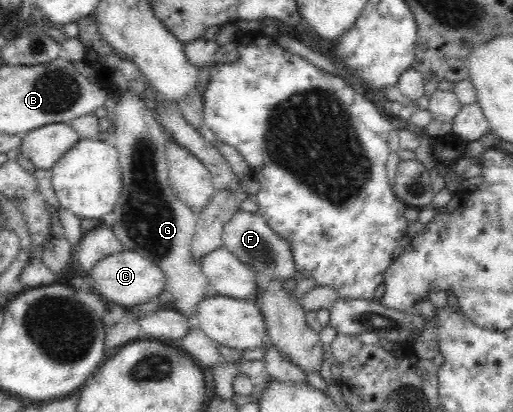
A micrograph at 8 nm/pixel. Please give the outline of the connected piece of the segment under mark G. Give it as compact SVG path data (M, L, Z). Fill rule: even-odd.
M131 92L119 96L114 120L115 131L111 141L119 153L123 189L114 208L116 222L111 228L122 243L123 249L143 255L164 271L167 277L164 294L164 299L168 299L167 307L190 321L190 328L181 338L180 346L191 354L202 370L213 374L216 367L229 363L218 350L218 345L204 334L194 319L197 304L207 296L209 282L191 249L197 216L190 207L180 201L169 183L166 155L169 135L163 126L156 122L154 112L148 110L144 101Z

